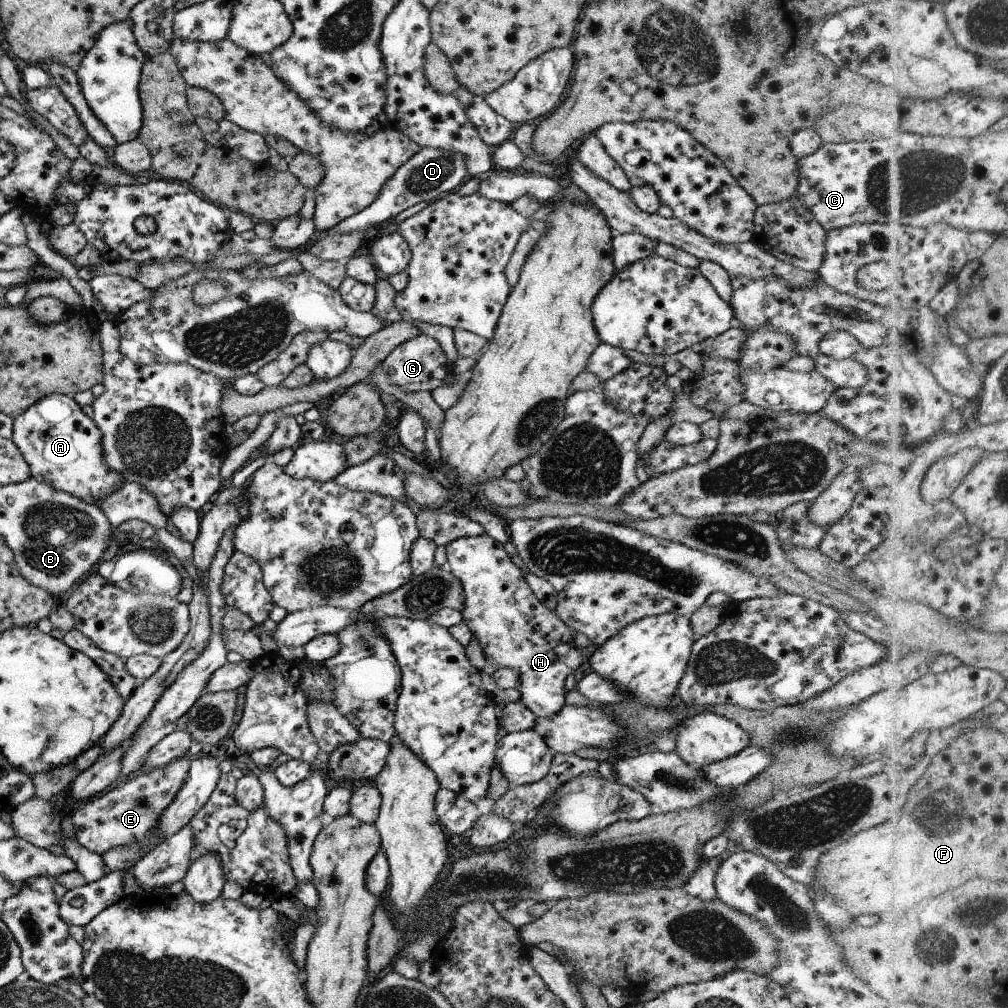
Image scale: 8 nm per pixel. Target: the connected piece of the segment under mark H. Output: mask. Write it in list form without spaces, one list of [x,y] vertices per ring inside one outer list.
[[[489,535],[459,537],[443,546],[448,571],[457,577],[464,594],[459,614],[471,636],[481,647],[486,662],[493,668],[507,667],[518,672],[518,700],[536,717],[550,717],[564,705],[563,679],[584,668],[579,649],[573,643],[574,630],[562,623],[554,610],[549,610],[535,598],[522,572],[511,562],[502,544]]]

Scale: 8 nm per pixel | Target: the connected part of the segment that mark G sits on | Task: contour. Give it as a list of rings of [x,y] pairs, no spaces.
[[[423,333],[397,345],[380,362],[380,365],[383,372],[389,376],[390,383],[407,392],[431,392],[444,382],[449,372],[453,372],[449,357],[443,352],[438,341]]]

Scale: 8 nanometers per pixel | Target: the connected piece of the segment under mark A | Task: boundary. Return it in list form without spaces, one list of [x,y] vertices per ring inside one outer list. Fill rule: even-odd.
[[[47,395],[12,419],[13,444],[27,463],[31,478],[87,504],[95,503],[125,483],[102,460],[101,431],[68,395]]]

